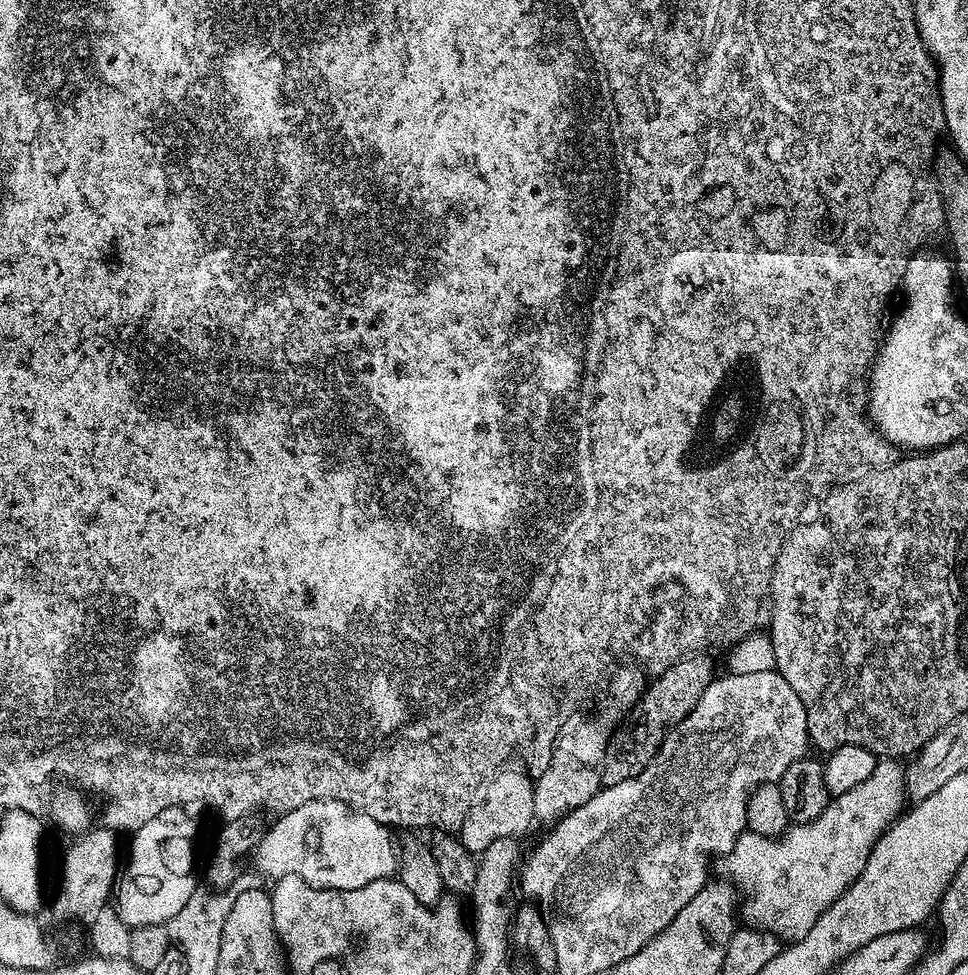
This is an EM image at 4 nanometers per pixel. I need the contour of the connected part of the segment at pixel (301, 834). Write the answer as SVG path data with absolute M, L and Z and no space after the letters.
M338 799L311 800L273 820L276 821L269 826L268 833L259 837L250 856L264 876L308 877L341 892L397 875L398 844L392 841L389 826Z

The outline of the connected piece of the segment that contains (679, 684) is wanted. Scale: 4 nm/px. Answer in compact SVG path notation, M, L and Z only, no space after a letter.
M689 654L681 656L673 664L667 665L656 681L649 683L640 694L640 699L631 705L628 721L621 723L612 733L608 741L608 749L604 752L604 762L600 766L600 782L603 787L618 786L618 782L626 782L634 778L658 754L662 742L668 732L681 724L698 706L698 698L706 690L706 686L714 679L712 660L708 654Z

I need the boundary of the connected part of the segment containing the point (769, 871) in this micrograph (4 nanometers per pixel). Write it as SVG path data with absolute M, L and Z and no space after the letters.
M896 758L877 759L873 773L864 782L841 796L831 797L816 820L793 823L780 836L764 837L749 830L741 832L736 844L724 855L719 864L721 870L725 872L723 875L738 886L743 895L744 892L748 895L742 900L745 925L774 934L781 942L793 942L809 934L823 912L862 874L872 848L880 841L884 831L901 815L906 804L906 793L905 769L902 764L900 768L900 764L901 761Z

